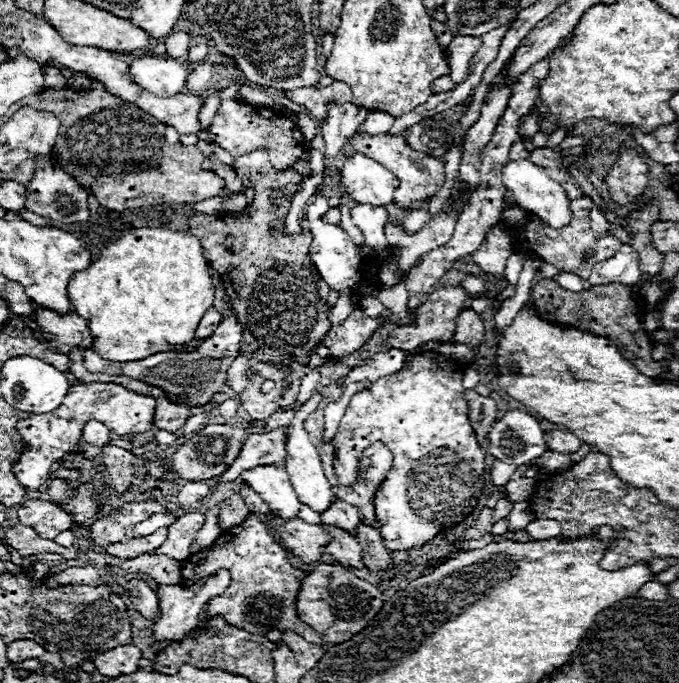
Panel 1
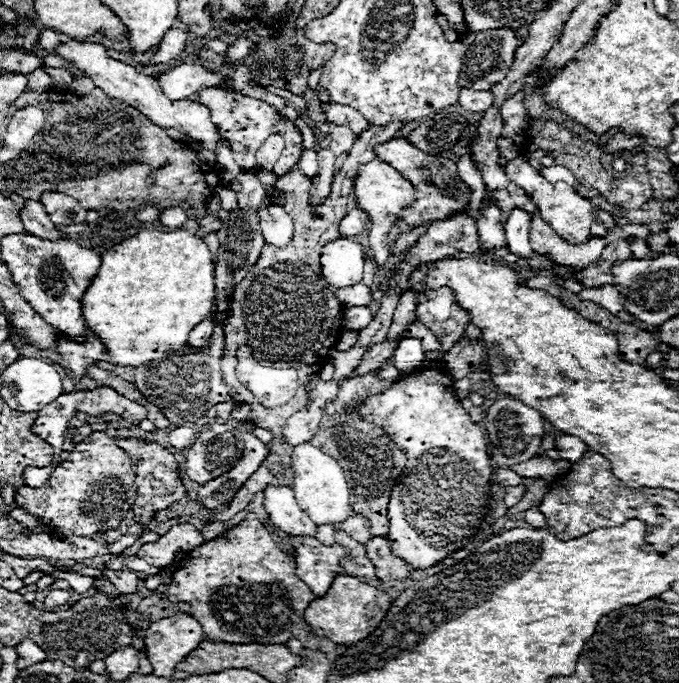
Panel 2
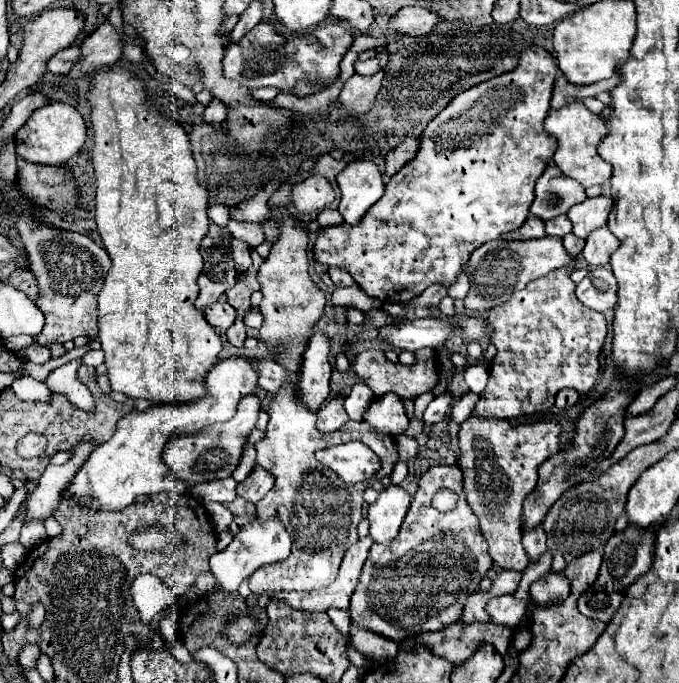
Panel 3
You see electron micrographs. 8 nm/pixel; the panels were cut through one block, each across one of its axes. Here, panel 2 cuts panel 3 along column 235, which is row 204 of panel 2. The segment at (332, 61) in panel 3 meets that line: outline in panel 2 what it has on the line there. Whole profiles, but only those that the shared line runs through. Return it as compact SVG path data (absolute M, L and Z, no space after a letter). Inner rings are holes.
M44 192L40 200L48 212L48 216L54 220L58 226L70 226L86 220L86 208L78 204L78 200L60 194L60 192Z

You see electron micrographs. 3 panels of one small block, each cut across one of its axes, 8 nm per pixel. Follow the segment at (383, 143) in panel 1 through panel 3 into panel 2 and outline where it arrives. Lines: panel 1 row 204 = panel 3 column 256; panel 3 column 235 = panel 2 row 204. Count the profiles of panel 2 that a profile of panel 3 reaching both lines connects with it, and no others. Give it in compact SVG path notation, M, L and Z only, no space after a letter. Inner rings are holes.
M394 138L394 140L388 140L386 144L378 144L378 148L374 150L380 160L386 160L390 166L398 168L398 172L402 172L402 176L406 176L414 184L414 190L418 192L414 208L406 208L406 212L402 212L400 216L406 224L422 226L422 224L446 220L454 214L468 212L470 188L466 186L466 182L460 180L456 164L452 160L424 154L404 138Z

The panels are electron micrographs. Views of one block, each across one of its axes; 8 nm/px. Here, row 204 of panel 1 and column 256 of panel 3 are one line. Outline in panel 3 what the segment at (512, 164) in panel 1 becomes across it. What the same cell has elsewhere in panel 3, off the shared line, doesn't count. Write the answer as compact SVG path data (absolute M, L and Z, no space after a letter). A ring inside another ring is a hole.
M256 518L252 524L244 526L244 530L240 530L240 534L236 534L234 540L222 552L218 552L210 558L210 572L214 574L214 578L218 580L218 584L222 588L226 588L228 592L236 592L240 582L246 580L260 566L288 558L290 544L292 544L292 540L278 518L270 518L264 524Z

